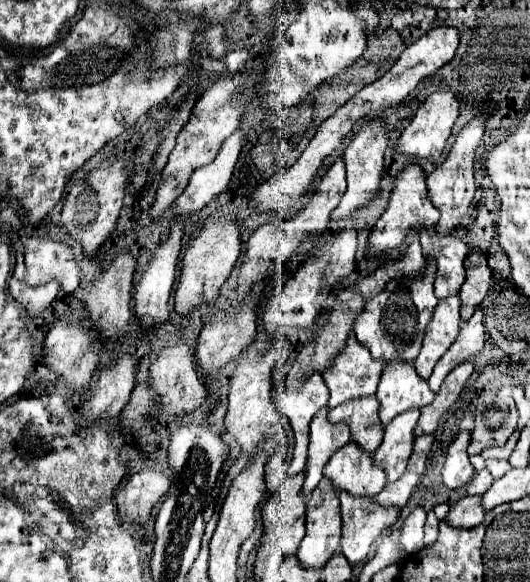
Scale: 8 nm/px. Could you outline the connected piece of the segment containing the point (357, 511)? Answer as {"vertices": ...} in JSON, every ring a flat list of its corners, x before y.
{"vertices":[[342,492,338,498,342,516,340,552,352,566,356,566,358,562,366,560,372,542,396,522,398,510,382,508,370,498,354,498,346,492]]}

